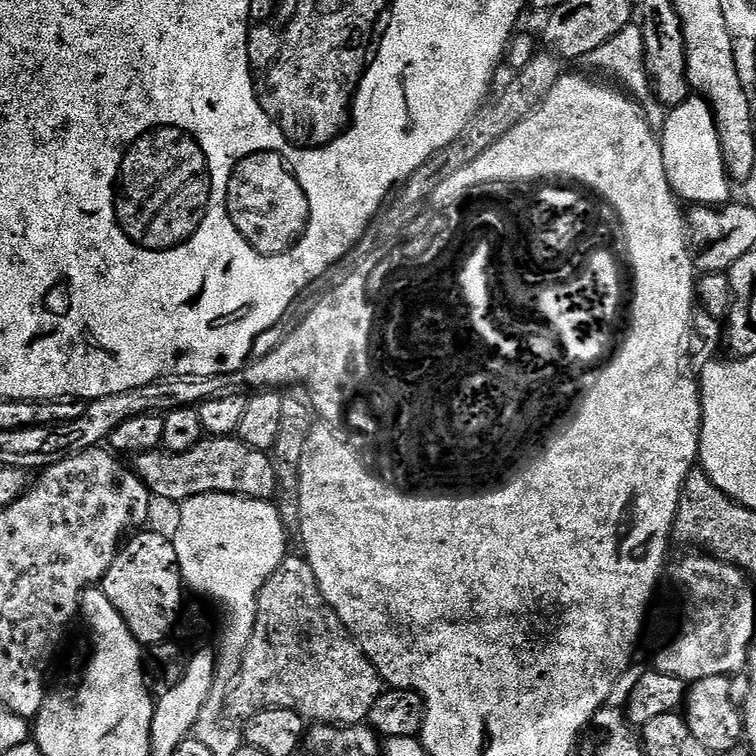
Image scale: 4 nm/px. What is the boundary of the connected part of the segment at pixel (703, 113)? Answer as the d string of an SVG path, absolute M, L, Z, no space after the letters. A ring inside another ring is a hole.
M690 98L686 103L671 109L665 118L665 128L660 136L660 149L664 155L666 174L673 192L681 201L692 206L723 206L733 199L728 171L724 169L722 146L716 133L716 119L711 106L705 100Z

